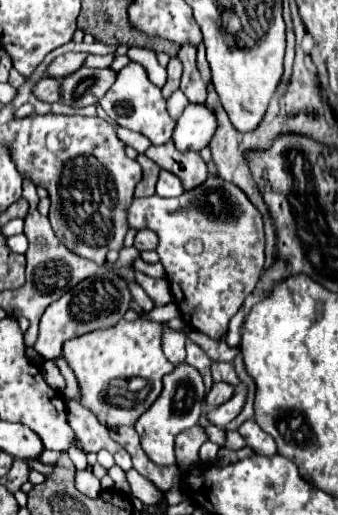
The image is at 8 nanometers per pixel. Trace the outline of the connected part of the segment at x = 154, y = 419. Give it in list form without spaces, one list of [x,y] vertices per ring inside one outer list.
[[[184,364],[174,368],[172,374],[164,376],[164,390],[160,398],[150,406],[148,412],[144,412],[136,422],[136,432],[140,434],[140,444],[146,456],[156,466],[172,466],[176,464],[174,458],[174,438],[186,430],[198,424],[198,418],[202,414],[202,400],[204,400],[204,382],[198,370]]]

